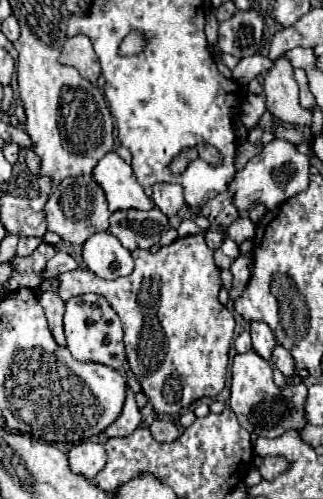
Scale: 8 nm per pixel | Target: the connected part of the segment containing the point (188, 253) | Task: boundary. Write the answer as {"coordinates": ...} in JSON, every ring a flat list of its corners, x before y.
{"coordinates":[[203,235,179,237,157,253,133,251,133,259,133,273,113,281,103,281,87,269,61,273,59,295,63,301,83,293,105,297,121,317,129,367,153,409,179,413,197,399,215,397,225,387,235,321,219,303,221,277]]}

